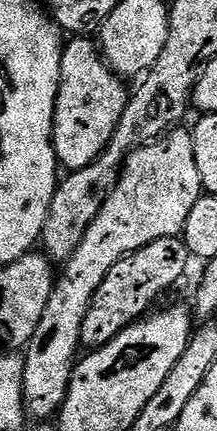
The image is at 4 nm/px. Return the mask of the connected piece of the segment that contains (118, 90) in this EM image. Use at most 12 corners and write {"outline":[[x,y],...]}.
{"outline":[[65,45],[52,121],[56,161],[85,170],[130,97],[99,45]]}

